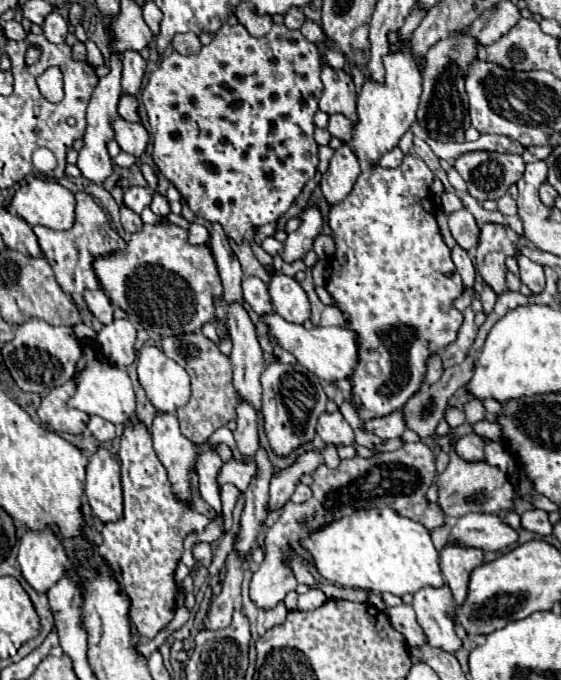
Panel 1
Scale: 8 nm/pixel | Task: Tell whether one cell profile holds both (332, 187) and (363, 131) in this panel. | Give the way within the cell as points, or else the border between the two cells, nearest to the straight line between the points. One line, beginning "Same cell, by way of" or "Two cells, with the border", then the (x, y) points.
Two cells, with the border (347, 144), (349, 145), (349, 147), (351, 147), (351, 149), (353, 149), (353, 151), (355, 151), (357, 157), (360, 159), (360, 162), (363, 164)

